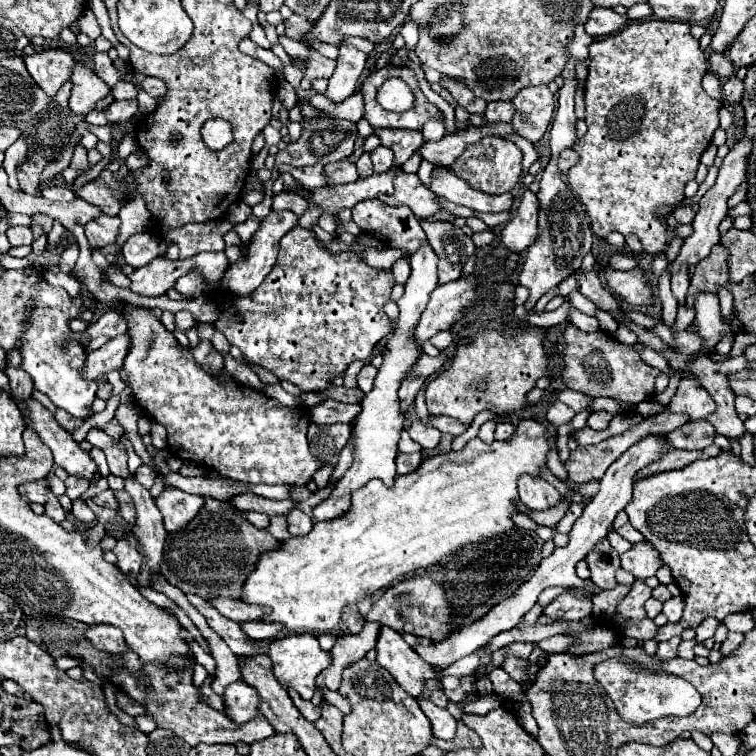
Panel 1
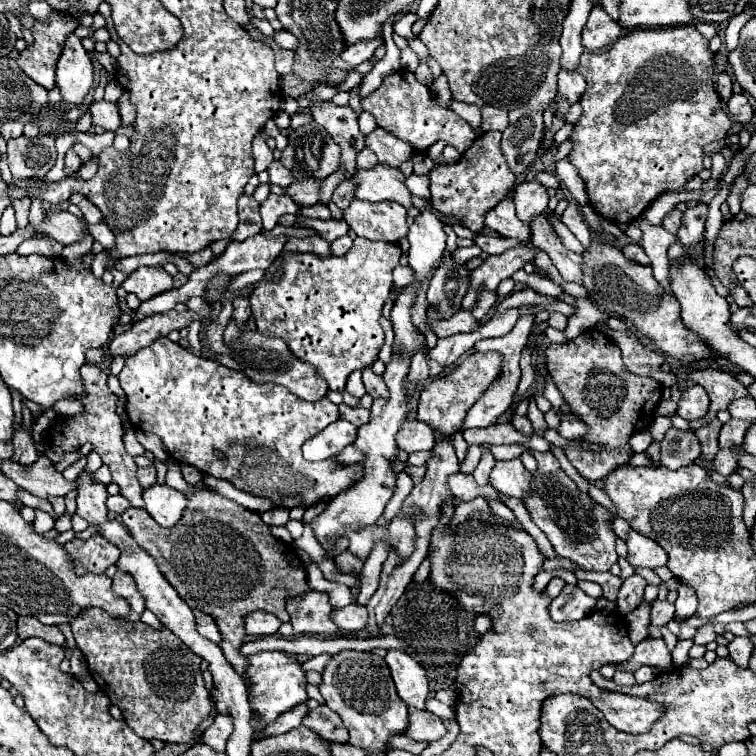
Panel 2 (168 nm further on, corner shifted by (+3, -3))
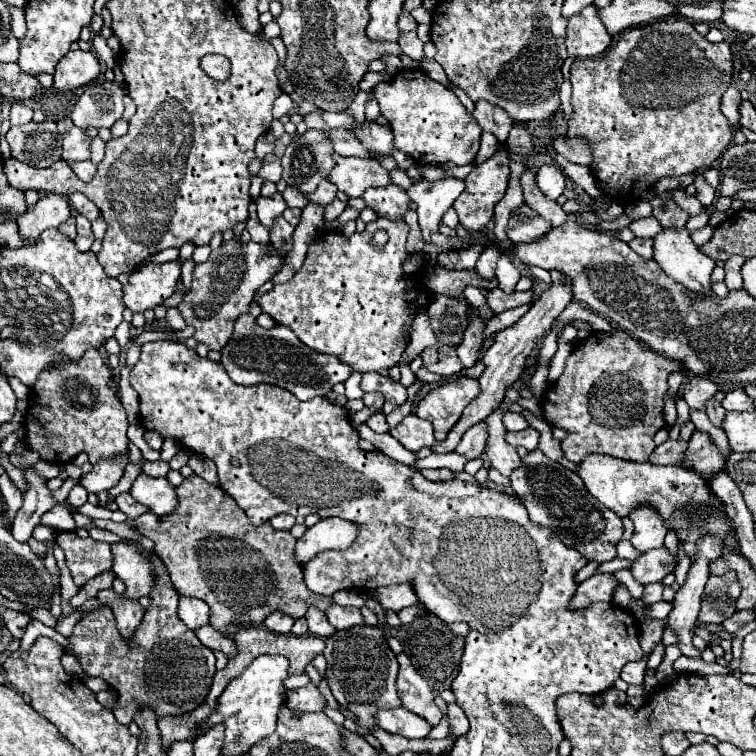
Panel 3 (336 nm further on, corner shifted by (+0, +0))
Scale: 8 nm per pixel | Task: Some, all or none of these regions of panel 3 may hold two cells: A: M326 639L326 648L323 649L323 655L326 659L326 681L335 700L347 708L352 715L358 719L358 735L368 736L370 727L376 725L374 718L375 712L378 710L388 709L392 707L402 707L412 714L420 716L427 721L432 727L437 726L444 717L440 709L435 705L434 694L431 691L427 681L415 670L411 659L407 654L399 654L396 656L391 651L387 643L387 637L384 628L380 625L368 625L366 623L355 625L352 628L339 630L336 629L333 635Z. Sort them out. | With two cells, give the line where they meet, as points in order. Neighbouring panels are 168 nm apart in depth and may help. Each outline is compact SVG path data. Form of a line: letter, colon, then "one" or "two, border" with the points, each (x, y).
A: two, border (396, 656), (397, 675), (395, 678), (395, 688), (400, 706)

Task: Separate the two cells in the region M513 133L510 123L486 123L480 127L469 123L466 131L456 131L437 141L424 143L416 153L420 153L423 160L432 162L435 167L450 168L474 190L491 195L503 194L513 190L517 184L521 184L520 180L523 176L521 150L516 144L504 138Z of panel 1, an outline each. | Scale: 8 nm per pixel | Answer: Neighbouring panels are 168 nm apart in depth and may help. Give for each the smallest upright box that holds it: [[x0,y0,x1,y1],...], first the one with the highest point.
[[416,123,513,167],[448,136,523,195]]

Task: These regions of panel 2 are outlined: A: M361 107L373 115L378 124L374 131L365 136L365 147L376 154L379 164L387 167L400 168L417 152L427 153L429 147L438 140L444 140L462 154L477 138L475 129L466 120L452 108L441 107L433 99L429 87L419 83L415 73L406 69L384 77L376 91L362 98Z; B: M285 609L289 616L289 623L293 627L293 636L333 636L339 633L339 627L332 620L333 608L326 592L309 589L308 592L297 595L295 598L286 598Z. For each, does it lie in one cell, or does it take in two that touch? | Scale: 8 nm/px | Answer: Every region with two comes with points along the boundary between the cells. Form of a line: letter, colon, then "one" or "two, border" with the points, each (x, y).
A: two, border (378, 127), (406, 141), (416, 152)
B: one

